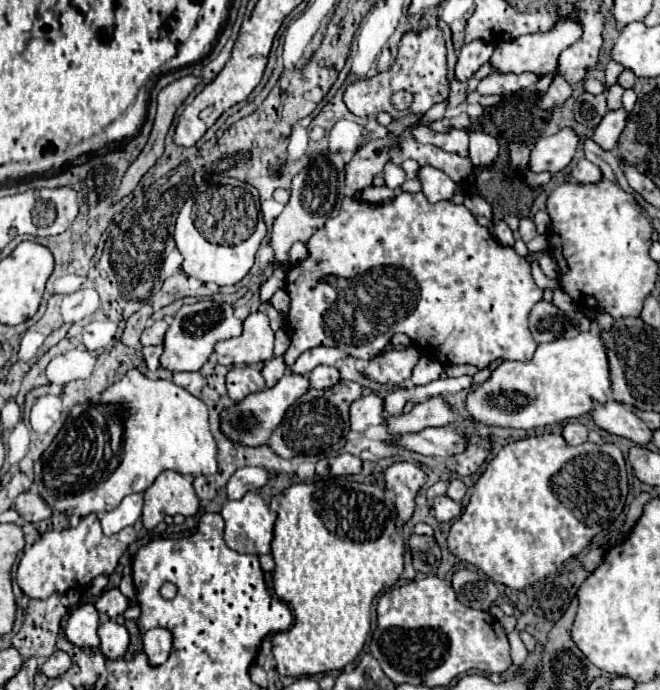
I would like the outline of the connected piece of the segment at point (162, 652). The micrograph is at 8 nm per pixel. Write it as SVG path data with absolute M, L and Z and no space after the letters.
M153 627L143 633L143 649L151 665L159 665L169 655L169 631L165 627Z

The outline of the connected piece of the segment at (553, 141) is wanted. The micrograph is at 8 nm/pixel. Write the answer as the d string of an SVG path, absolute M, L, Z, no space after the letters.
M565 127L555 135L541 137L535 143L531 151L529 167L531 171L537 171L537 173L539 171L557 173L571 163L577 147L579 147L579 135L571 127Z

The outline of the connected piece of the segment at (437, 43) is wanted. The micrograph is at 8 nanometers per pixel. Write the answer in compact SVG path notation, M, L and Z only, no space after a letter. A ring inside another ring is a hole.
M425 27L419 31L405 31L397 43L397 57L395 63L375 77L369 79L357 79L347 85L343 103L347 109L357 117L369 117L377 115L379 111L387 111L393 119L403 119L409 113L413 115L425 115L435 103L441 103L449 97L449 79L447 79L447 47L443 39L443 31L439 27ZM395 91L409 91L413 95L413 103L407 111L397 111L391 105L391 95Z

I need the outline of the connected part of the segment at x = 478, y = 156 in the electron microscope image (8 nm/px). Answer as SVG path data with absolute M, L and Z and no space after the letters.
M471 131L469 133L469 159L475 167L491 167L497 159L499 143L495 137L483 133L483 131Z

